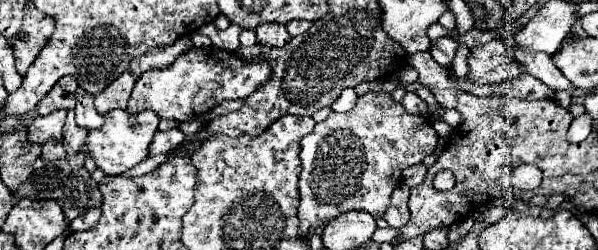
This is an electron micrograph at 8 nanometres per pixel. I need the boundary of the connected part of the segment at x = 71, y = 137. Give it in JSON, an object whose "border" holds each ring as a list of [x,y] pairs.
{"border":[[[72,110],[68,112],[68,122],[64,124],[62,134],[64,134],[66,144],[68,144],[72,150],[76,150],[76,152],[84,152],[82,148],[86,146],[88,130],[82,130],[80,126],[76,126],[76,122],[74,122],[74,112],[72,112]]]}

